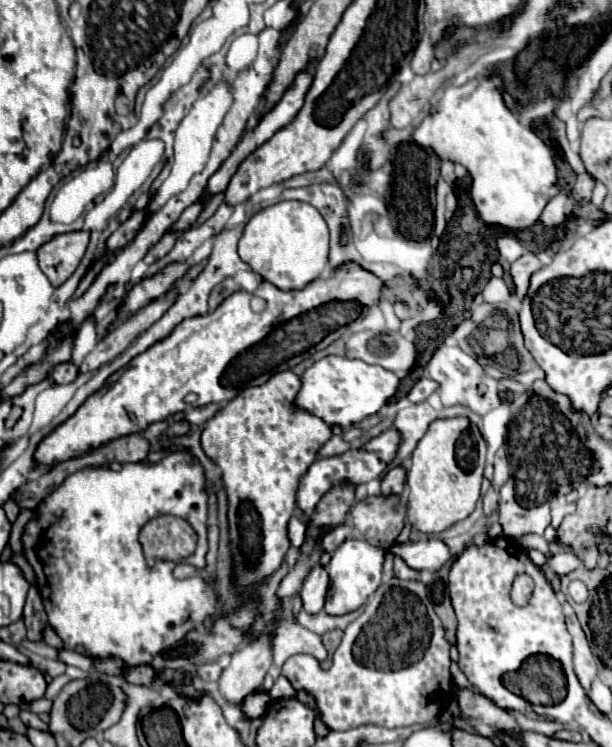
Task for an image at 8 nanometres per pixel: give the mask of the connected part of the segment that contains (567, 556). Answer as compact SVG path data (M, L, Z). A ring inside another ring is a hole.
M557 553L553 559L549 559L549 565L557 575L567 575L581 565L581 559L575 553Z

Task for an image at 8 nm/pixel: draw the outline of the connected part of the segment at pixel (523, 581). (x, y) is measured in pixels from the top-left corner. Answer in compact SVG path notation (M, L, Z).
M517 577L515 583L513 583L513 589L511 589L513 603L525 605L527 599L529 599L529 595L531 595L531 591L533 591L533 579L529 579L529 577Z

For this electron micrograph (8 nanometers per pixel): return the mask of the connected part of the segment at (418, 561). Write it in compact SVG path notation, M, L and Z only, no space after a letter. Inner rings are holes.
M425 537L425 539L419 539L417 543L407 541L403 545L395 545L393 553L401 555L403 561L415 571L421 571L421 569L437 571L451 559L449 547L437 537Z

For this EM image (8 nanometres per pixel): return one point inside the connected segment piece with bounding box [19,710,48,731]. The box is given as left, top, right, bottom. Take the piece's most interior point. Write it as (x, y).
(30, 719)

